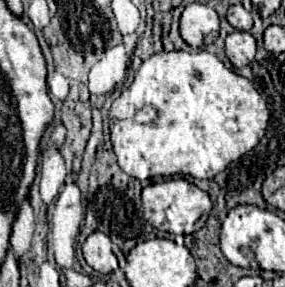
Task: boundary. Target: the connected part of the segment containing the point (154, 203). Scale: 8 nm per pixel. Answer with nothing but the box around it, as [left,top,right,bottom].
[142,178,212,234]

